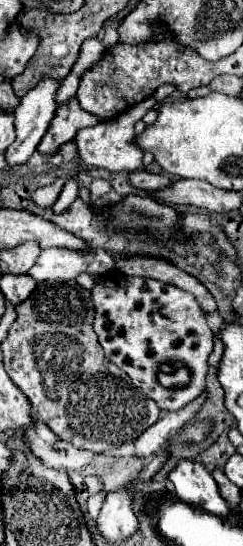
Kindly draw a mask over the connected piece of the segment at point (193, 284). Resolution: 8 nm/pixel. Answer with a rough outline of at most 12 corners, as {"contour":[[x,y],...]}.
{"contour":[[121,257],[123,275],[157,279],[191,293],[205,315],[217,311],[195,277],[163,259]]}

